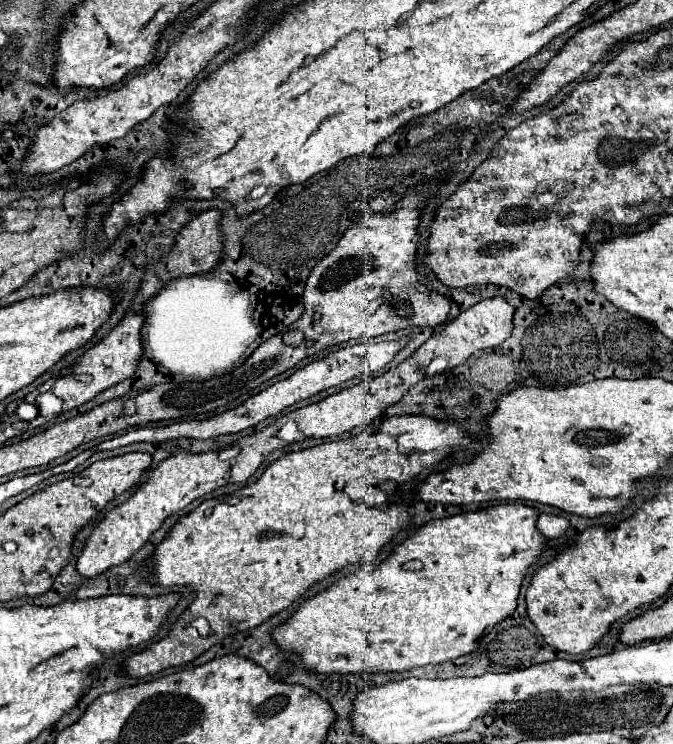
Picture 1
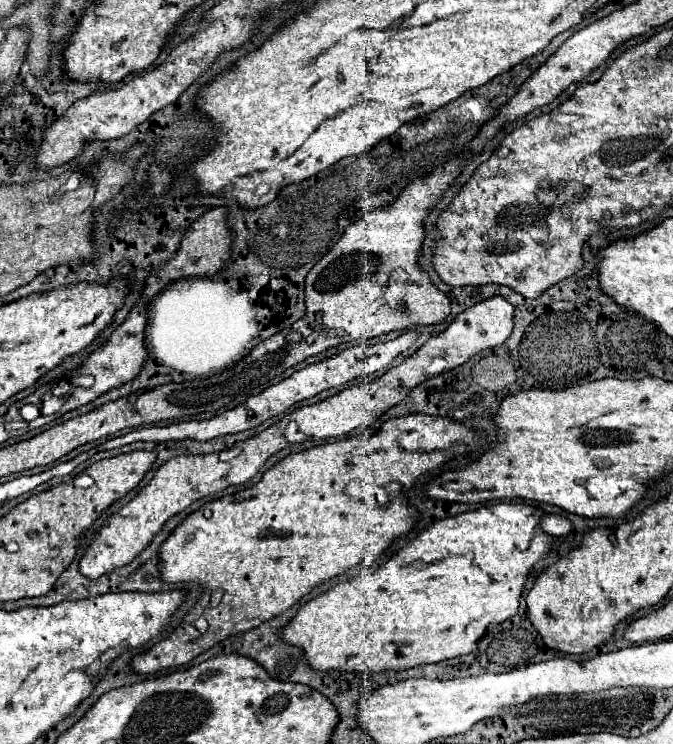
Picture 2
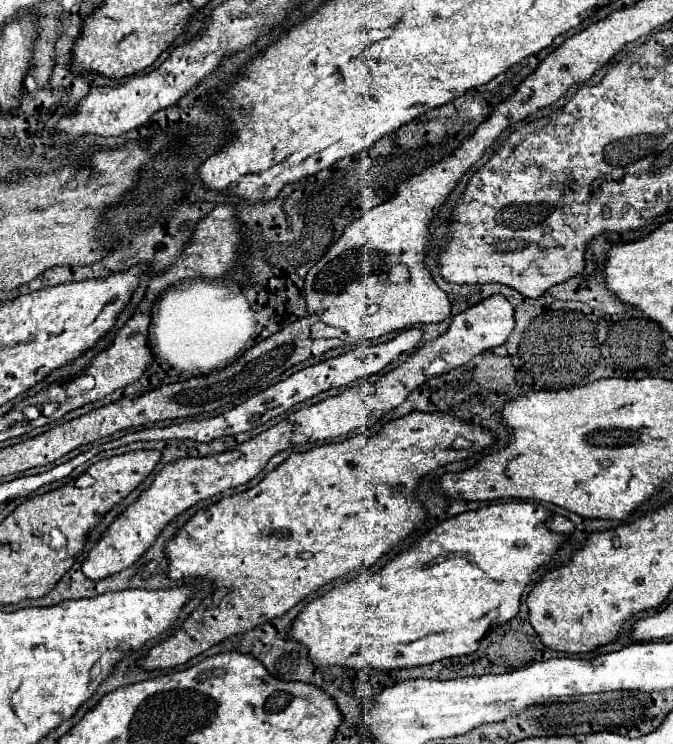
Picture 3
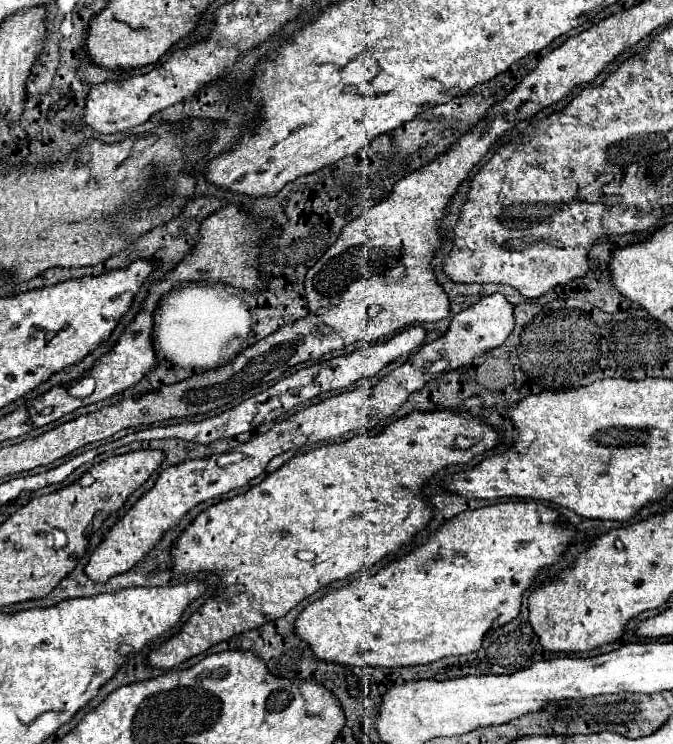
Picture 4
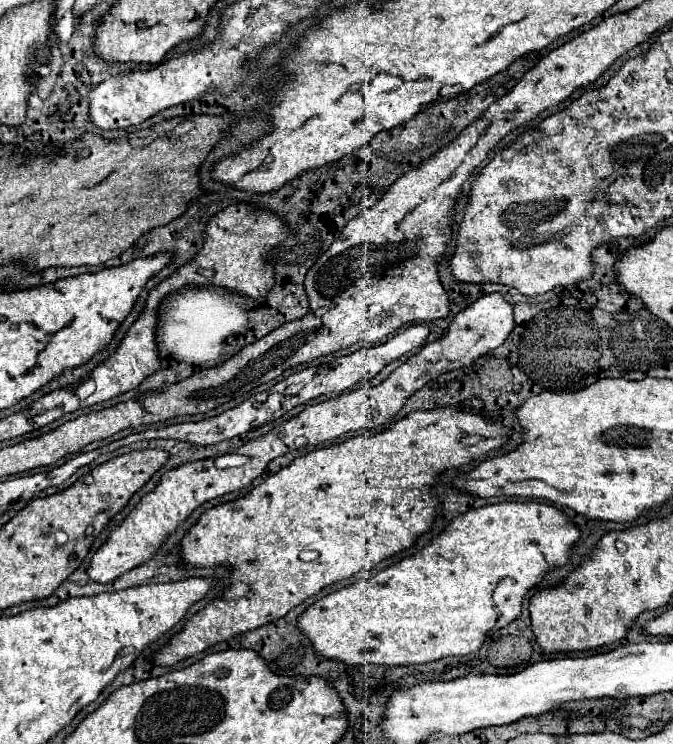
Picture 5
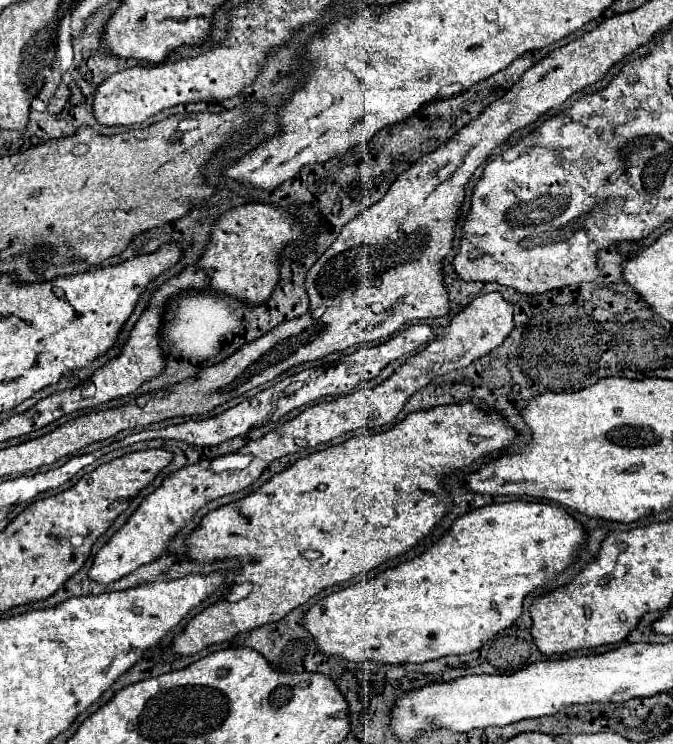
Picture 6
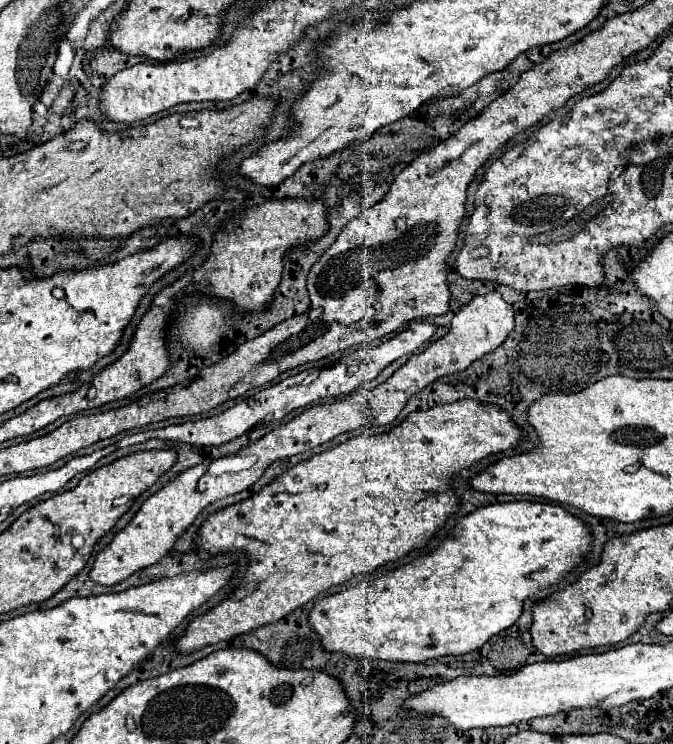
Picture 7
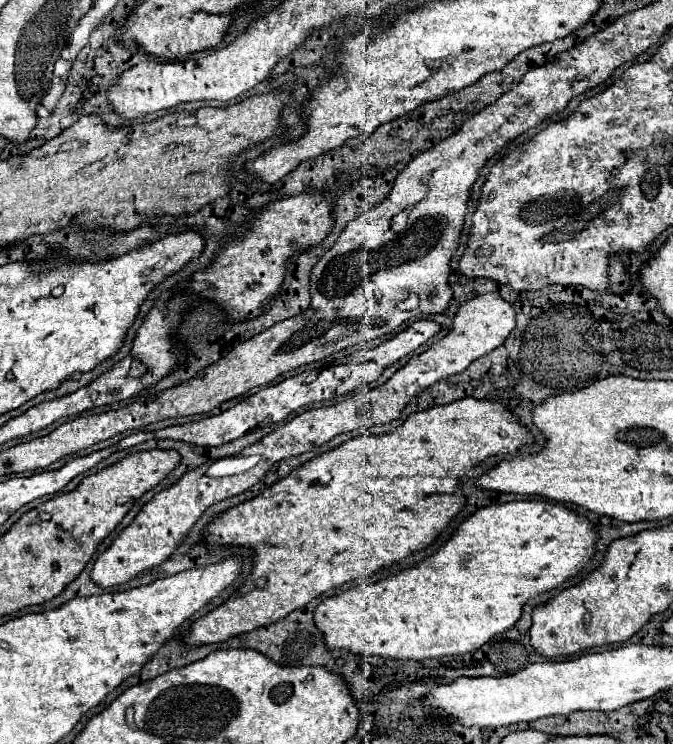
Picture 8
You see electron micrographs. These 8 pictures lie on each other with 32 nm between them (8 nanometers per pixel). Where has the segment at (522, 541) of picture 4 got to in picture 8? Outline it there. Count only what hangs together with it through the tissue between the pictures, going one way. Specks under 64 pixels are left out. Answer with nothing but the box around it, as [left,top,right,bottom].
[314,500,594,660]

